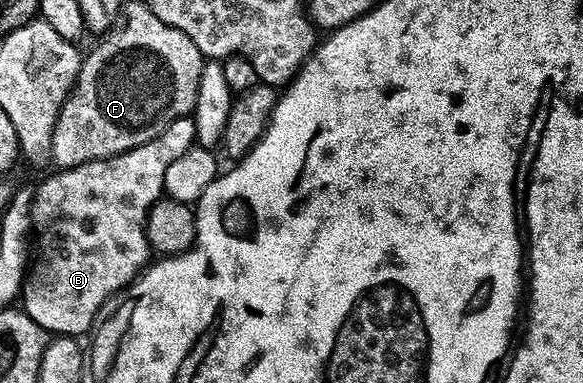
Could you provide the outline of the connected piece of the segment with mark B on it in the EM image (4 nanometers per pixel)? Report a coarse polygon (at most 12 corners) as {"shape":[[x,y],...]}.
{"shape":[[196,121],[46,178],[22,310],[84,337],[150,263]]}

